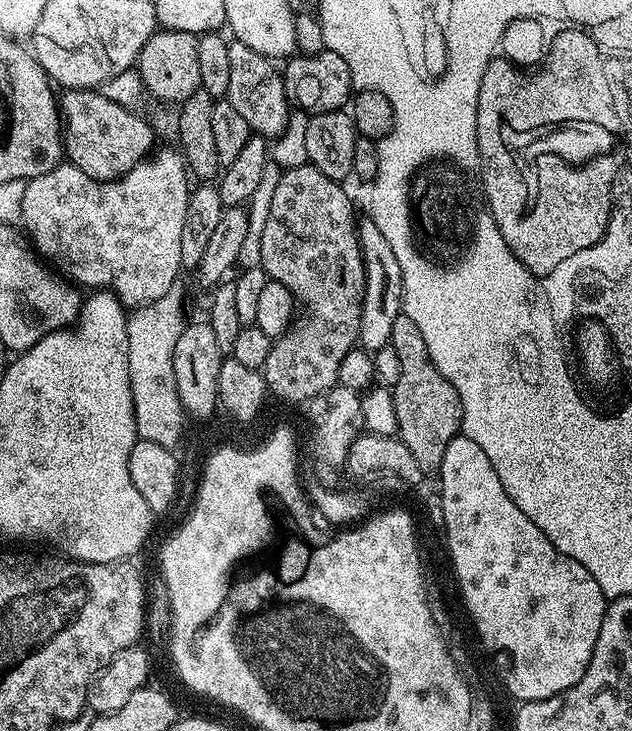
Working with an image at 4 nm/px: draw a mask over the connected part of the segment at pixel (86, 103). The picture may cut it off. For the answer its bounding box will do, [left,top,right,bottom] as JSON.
[59,88,157,180]

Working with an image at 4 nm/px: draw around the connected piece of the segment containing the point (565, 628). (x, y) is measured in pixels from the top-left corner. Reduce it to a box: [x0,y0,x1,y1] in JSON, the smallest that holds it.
[438,434,606,702]

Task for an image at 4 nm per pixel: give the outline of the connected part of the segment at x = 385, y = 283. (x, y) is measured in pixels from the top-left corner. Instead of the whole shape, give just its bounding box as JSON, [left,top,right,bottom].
[356,218,404,354]

